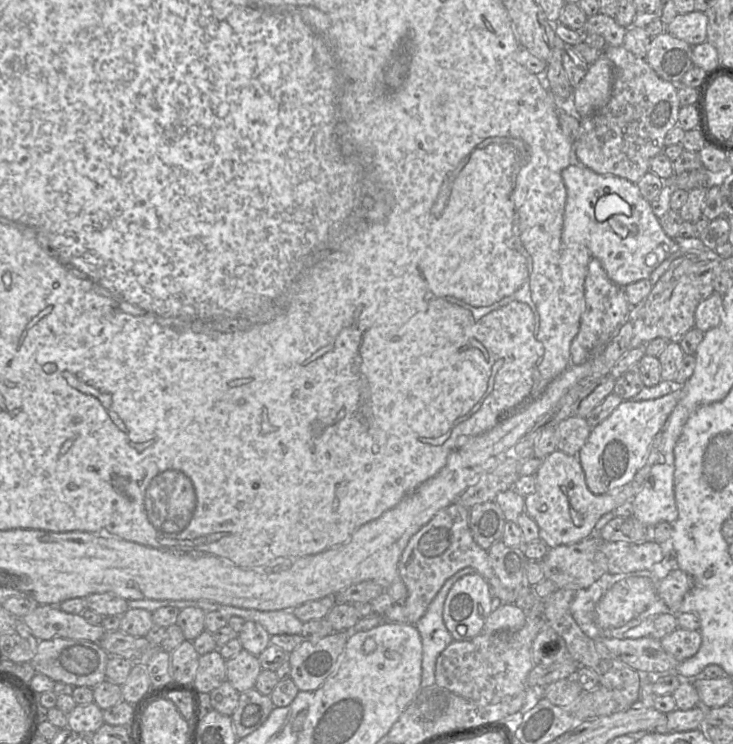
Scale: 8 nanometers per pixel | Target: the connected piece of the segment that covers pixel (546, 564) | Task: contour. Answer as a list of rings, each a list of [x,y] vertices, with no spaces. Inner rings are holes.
[[[594,534],[575,544],[550,548],[542,559],[545,579],[551,580],[558,588],[563,589],[577,591],[589,587],[604,573],[608,572],[606,558],[601,551],[602,542],[604,540],[598,534]]]

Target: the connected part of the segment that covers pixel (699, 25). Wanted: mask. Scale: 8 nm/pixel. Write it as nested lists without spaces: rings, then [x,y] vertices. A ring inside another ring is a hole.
[[[695,10],[687,14],[677,14],[665,29],[672,36],[696,46],[707,41],[707,25],[706,13]]]

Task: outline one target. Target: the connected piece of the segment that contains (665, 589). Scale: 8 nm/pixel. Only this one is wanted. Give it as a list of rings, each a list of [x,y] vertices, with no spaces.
[[[680,569],[663,572],[665,576],[658,582],[658,598],[677,614],[685,595],[692,588],[692,578]]]

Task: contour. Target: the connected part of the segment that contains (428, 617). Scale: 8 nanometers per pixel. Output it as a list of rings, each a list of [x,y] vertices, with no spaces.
[[[467,567],[450,577],[415,624],[422,641],[422,688],[435,684],[437,658],[454,640],[443,622],[443,607],[449,590],[458,579],[474,572],[473,568]]]

